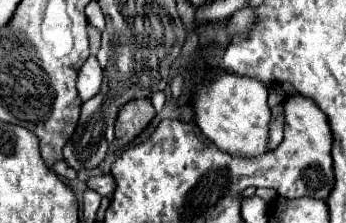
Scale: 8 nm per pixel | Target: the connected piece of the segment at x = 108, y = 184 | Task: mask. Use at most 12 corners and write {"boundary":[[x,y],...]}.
{"boundary":[[111,175],[87,179],[87,187],[99,195],[113,195],[115,181]]}

